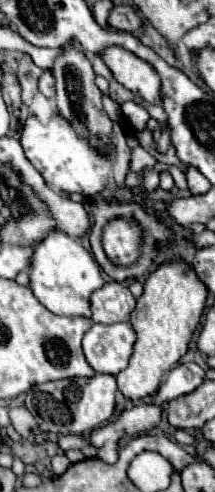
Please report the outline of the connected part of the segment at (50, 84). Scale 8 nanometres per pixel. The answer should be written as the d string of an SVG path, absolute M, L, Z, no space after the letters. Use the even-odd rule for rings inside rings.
M43 71L43 75L39 77L39 91L45 95L45 97L53 97L55 95L55 79L49 71Z

